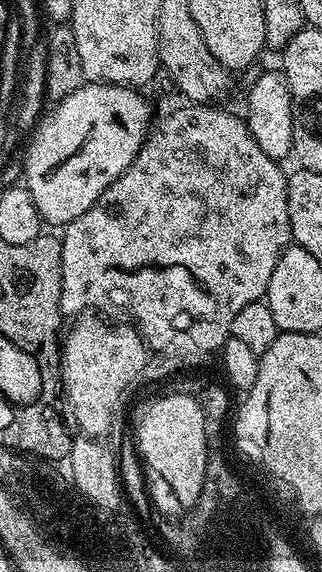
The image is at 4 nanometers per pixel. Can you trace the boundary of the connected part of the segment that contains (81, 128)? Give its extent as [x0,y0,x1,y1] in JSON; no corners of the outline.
[22,82,153,226]

